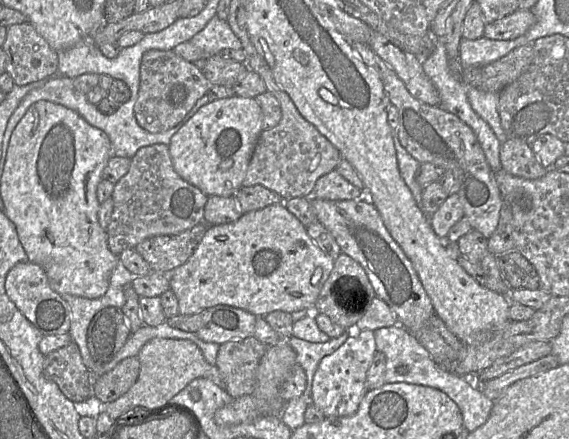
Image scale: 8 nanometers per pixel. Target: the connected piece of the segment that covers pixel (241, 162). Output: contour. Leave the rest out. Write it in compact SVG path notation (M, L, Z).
M234 95L212 100L189 118L168 145L176 173L206 196L234 196L242 187L247 167L263 129L263 114L255 98Z

